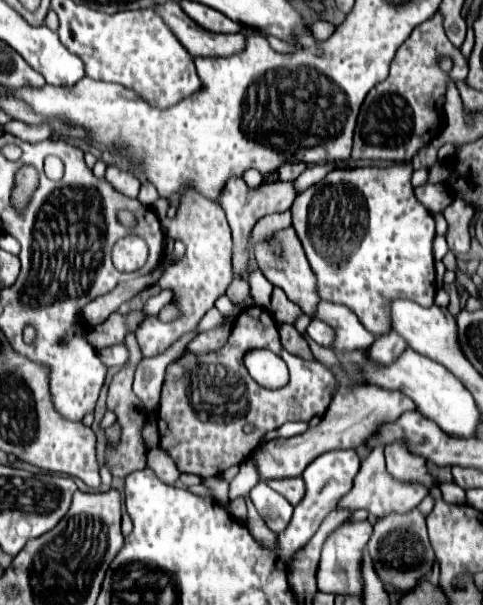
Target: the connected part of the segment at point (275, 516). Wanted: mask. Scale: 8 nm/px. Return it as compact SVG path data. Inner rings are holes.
M258 483L250 491L250 499L260 513L260 517L266 521L268 529L274 533L282 533L290 519L292 519L292 505L274 489L270 489L266 483Z

